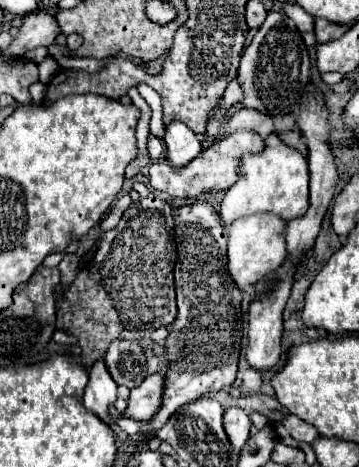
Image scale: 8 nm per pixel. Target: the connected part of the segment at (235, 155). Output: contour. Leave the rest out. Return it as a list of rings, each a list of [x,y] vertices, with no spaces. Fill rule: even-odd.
[[[237,130],[233,134],[229,134],[227,138],[223,136],[213,148],[203,150],[193,162],[191,166],[183,168],[183,170],[173,170],[169,164],[165,162],[153,162],[149,166],[149,180],[151,180],[151,188],[171,196],[171,198],[195,198],[201,196],[203,192],[215,194],[215,192],[225,192],[233,186],[233,182],[237,182],[237,164],[241,160],[241,154],[247,152],[259,152],[263,150],[263,138],[253,132],[253,130]]]

